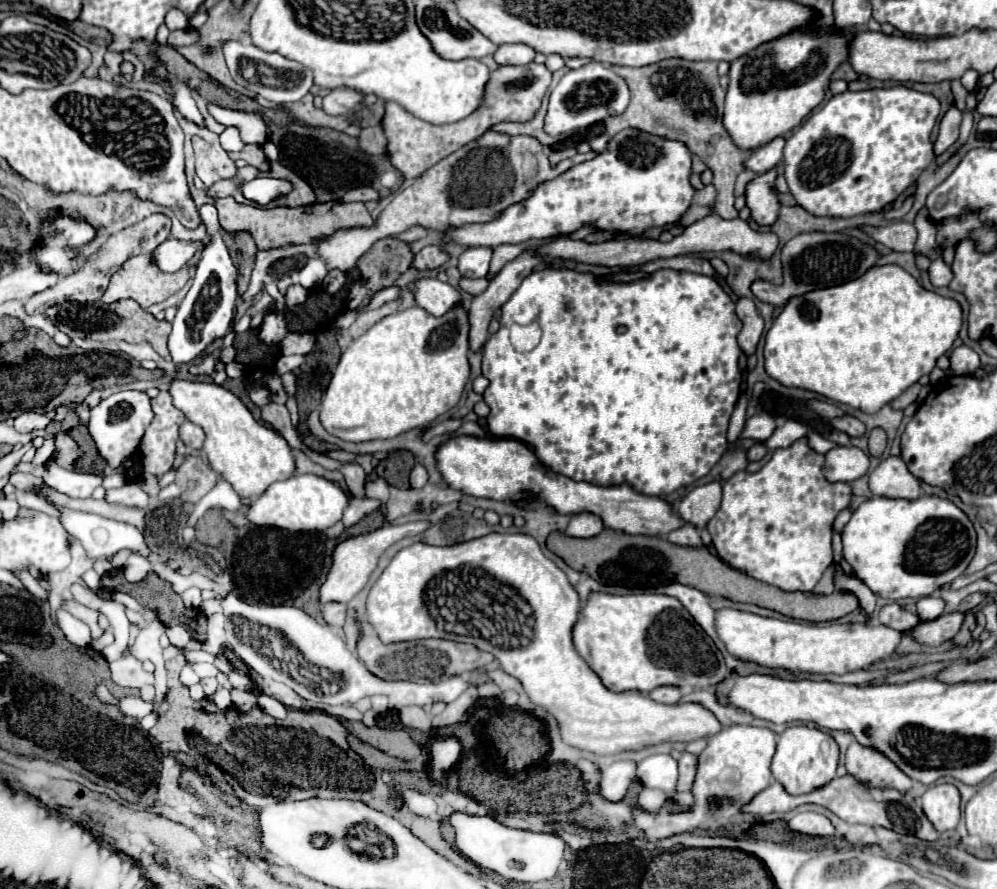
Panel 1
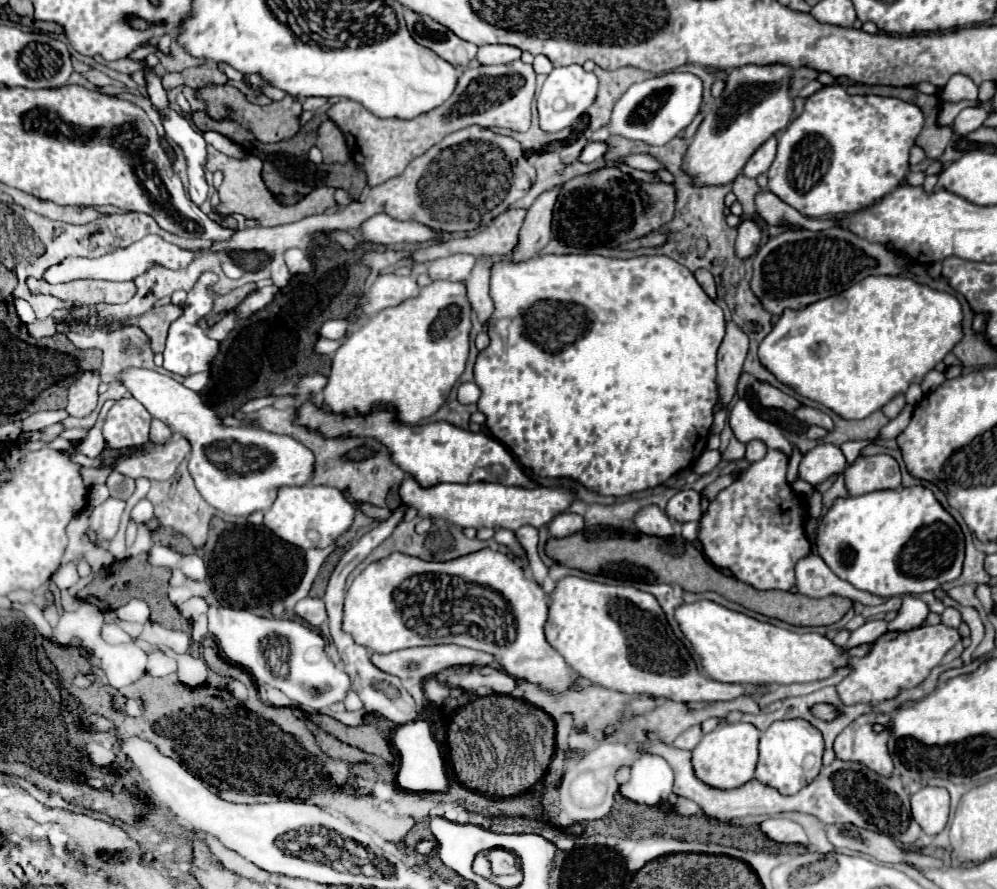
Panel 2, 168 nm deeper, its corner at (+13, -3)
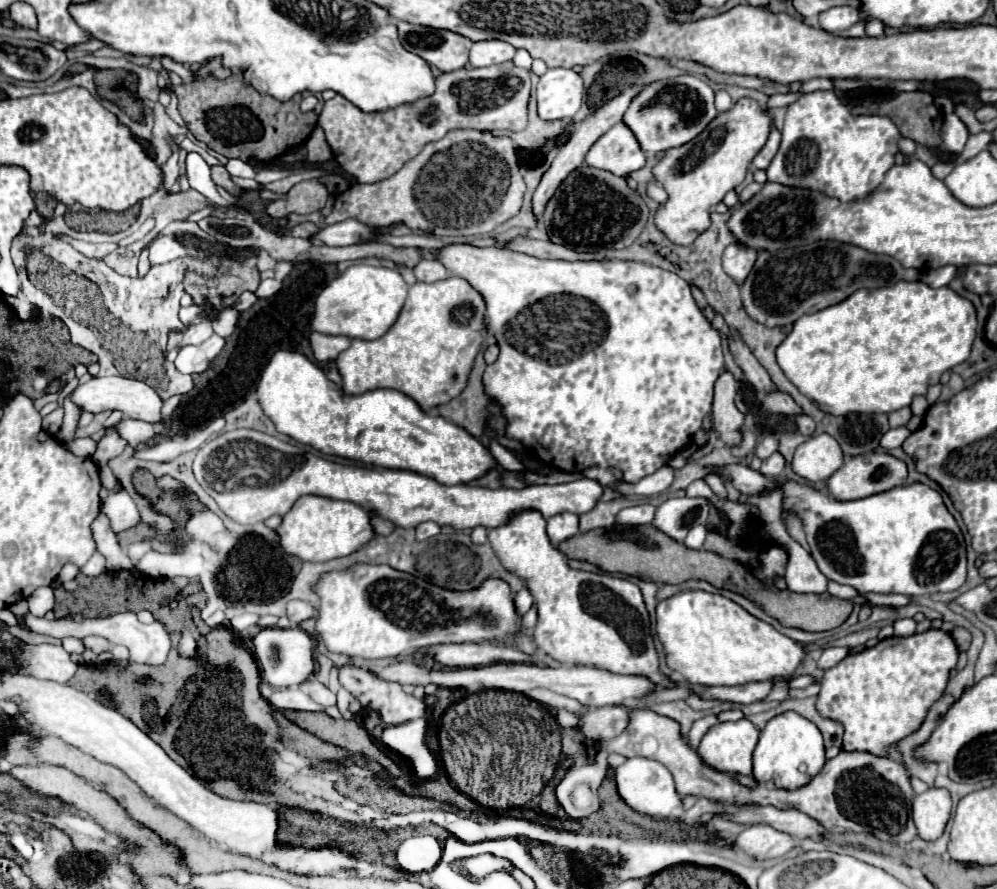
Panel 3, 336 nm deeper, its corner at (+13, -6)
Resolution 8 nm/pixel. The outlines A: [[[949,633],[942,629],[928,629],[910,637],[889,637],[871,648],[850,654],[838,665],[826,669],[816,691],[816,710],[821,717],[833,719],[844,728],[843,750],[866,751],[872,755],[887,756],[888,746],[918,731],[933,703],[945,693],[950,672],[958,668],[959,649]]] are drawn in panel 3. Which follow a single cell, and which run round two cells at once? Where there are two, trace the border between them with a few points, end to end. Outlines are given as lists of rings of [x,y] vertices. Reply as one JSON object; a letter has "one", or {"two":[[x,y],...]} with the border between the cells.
{"A":"one"}

